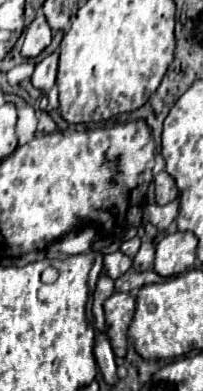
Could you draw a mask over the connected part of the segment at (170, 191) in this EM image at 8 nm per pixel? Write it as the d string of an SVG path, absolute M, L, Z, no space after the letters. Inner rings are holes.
M159 171L155 175L153 183L155 183L155 199L157 199L159 205L167 205L167 203L171 203L179 195L175 179L167 171Z

